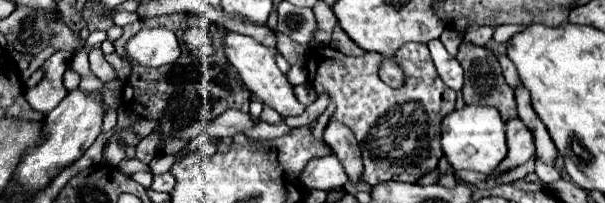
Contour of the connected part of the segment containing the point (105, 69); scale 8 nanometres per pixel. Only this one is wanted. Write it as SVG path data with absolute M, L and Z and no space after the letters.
M92 48L90 54L88 54L88 60L90 60L92 72L94 72L102 82L116 80L116 72L114 72L114 68L106 62L106 58L104 58L104 54L102 54L100 48Z

